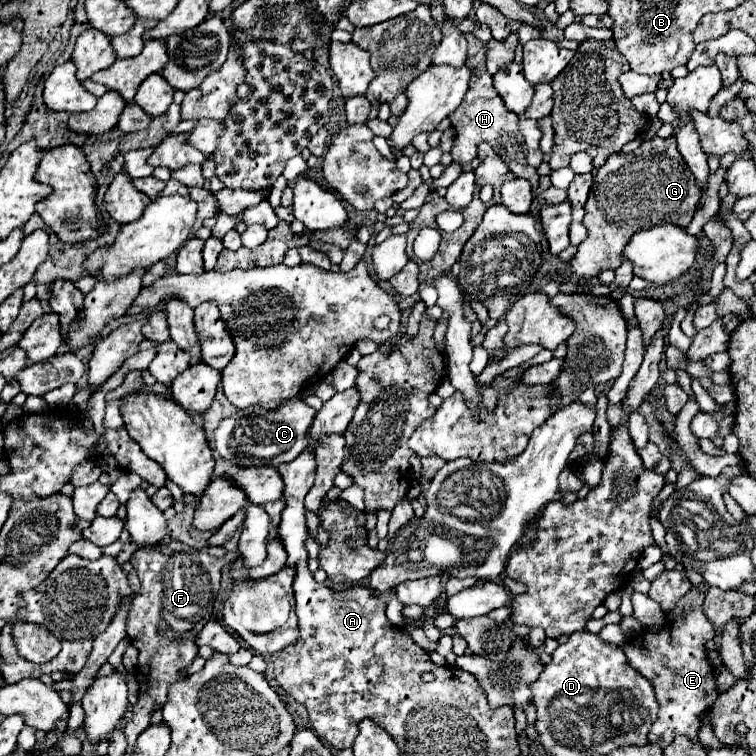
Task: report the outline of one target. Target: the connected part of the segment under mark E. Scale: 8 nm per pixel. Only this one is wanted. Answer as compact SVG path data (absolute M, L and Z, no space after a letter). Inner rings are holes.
M704 582L700 588L692 588L688 596L678 602L676 610L668 614L668 624L660 632L644 630L642 634L630 638L626 646L622 646L626 650L630 666L638 670L646 680L650 680L656 700L660 704L658 720L652 724L652 730L648 734L650 742L658 744L660 748L666 748L678 734L698 738L702 714L708 712L710 704L718 696L714 670L708 662L704 648L704 644L714 638L714 626L702 612L706 586L708 584ZM682 612L686 616L678 618Z

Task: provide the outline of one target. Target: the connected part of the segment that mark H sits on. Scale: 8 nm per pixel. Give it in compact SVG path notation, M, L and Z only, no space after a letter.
M466 34L468 40L468 66L472 70L472 78L470 78L470 88L468 94L464 98L464 102L450 114L450 122L452 128L456 132L454 138L454 148L452 148L452 160L462 164L464 170L472 170L470 162L474 160L476 148L480 142L488 142L494 152L508 164L510 172L516 174L518 178L526 178L532 188L538 188L538 172L526 162L526 146L524 146L524 136L518 130L518 120L520 116L510 112L506 108L506 104L502 102L502 98L496 94L494 86L492 86L492 76L484 70L484 42L480 42L478 38L474 38L474 34Z

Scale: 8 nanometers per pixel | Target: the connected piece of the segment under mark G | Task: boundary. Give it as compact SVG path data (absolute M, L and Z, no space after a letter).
M654 138L630 154L612 154L608 164L598 170L588 202L584 204L586 216L582 224L588 236L568 262L570 270L580 278L594 278L602 270L616 270L622 264L624 246L638 230L660 224L686 228L696 214L698 202L700 188L696 188L696 180L678 152L674 138Z

